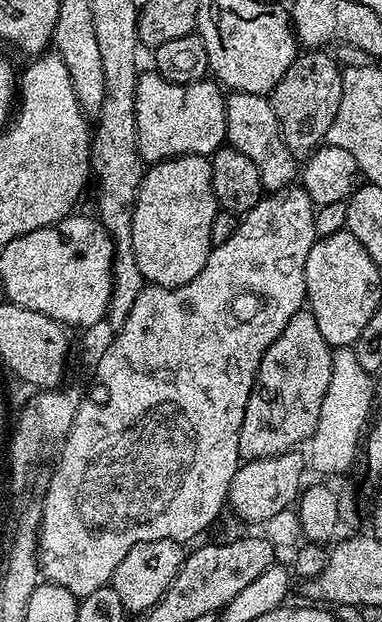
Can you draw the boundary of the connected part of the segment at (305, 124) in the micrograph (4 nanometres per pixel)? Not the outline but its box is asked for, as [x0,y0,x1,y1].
[270,51,343,154]

